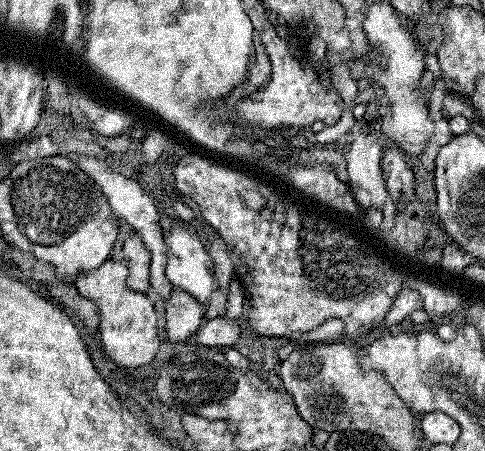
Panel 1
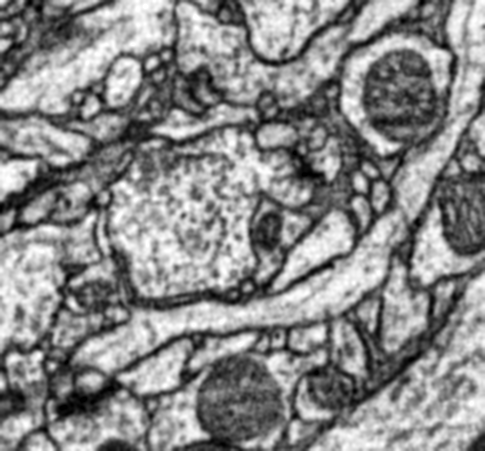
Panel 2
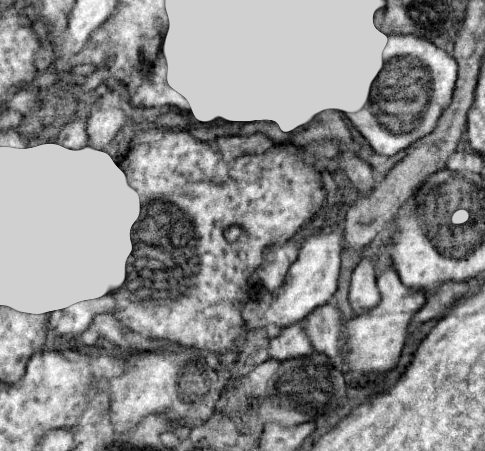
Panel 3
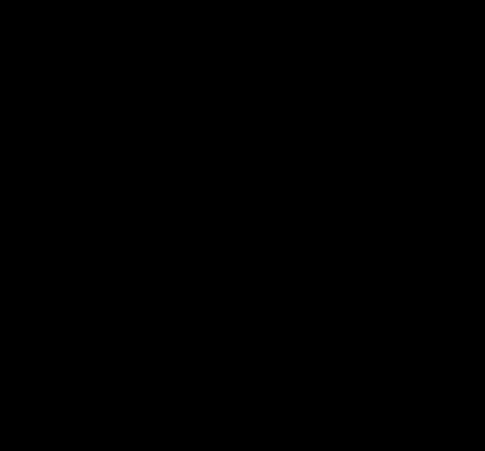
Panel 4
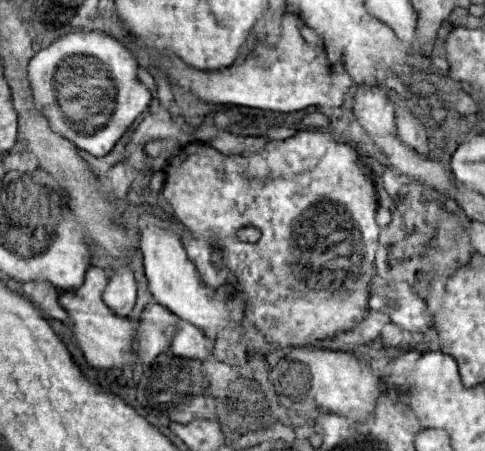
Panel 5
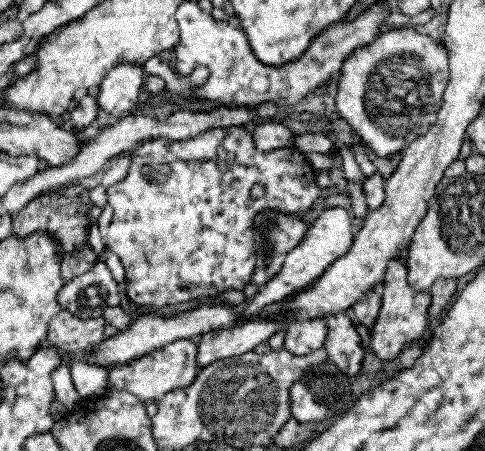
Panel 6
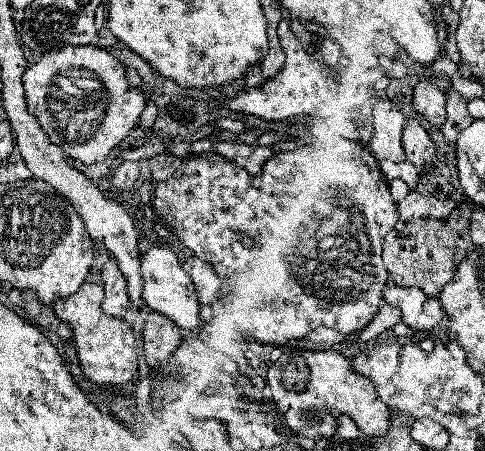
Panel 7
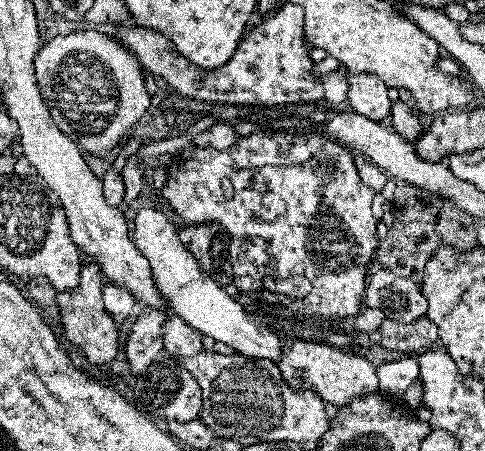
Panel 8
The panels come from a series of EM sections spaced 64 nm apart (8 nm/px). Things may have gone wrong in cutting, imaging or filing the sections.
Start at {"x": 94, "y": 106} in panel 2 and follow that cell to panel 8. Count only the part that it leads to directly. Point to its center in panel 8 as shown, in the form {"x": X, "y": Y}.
{"x": 405, "y": 122}

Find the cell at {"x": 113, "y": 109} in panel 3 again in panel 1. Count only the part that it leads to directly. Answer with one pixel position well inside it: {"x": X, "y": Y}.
{"x": 365, "y": 159}

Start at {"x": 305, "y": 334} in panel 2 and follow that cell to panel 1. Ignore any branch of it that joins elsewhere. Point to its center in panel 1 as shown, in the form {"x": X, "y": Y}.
{"x": 219, "y": 333}

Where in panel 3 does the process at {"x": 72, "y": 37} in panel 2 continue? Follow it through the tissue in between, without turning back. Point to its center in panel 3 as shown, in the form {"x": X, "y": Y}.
{"x": 148, "y": 5}

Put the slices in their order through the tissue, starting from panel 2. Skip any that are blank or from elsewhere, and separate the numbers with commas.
2, 6, 8, 5, 3, 7, 1

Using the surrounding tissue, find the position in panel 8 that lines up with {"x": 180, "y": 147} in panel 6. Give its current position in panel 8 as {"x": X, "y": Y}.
{"x": 304, "y": 147}

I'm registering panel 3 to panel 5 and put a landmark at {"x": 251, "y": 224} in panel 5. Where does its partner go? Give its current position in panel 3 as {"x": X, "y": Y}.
{"x": 233, "y": 224}

